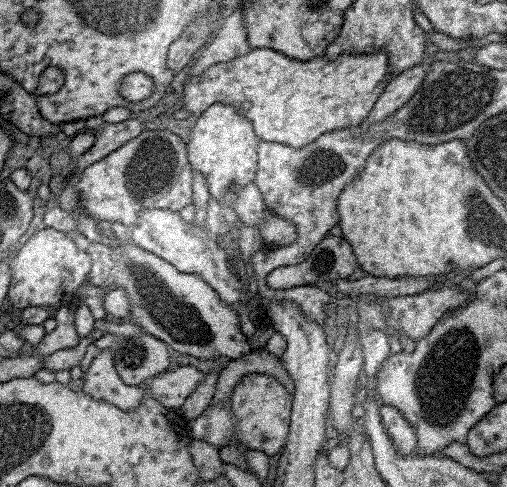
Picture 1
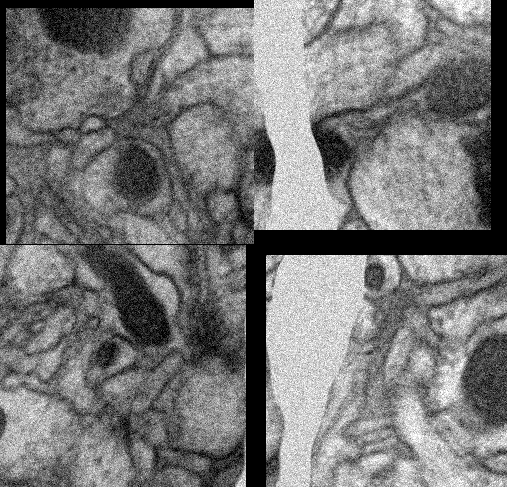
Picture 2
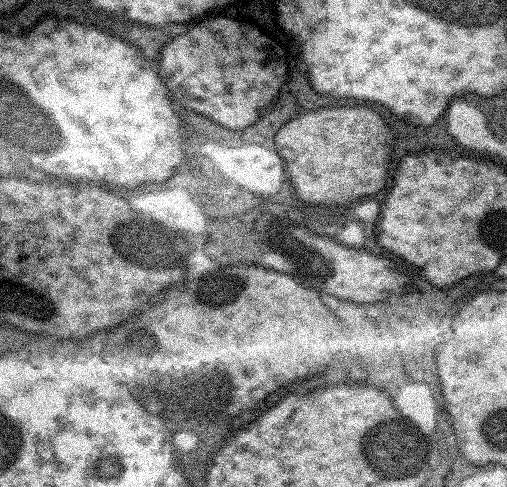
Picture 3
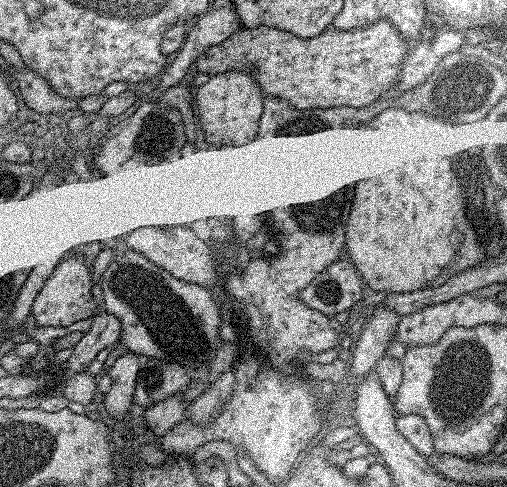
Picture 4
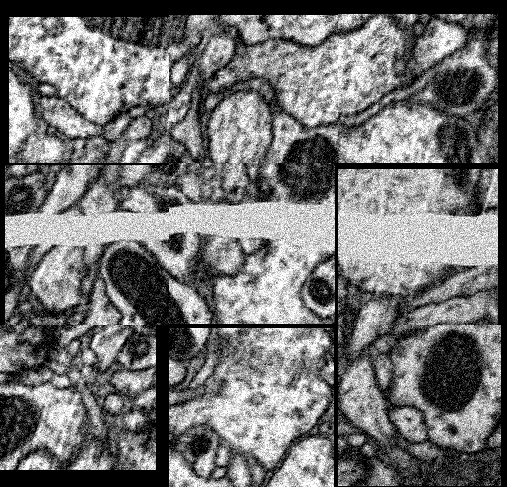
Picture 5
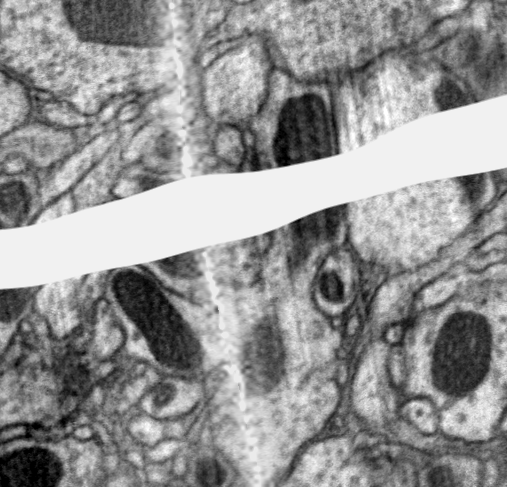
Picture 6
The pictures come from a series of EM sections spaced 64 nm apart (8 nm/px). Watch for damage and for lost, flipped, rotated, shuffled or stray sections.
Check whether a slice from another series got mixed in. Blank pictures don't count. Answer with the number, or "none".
3

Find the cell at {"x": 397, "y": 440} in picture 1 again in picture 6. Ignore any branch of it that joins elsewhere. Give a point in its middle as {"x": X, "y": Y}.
{"x": 421, "y": 412}

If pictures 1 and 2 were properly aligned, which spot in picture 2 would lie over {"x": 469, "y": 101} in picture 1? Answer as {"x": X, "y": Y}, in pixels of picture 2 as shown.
{"x": 475, "y": 86}

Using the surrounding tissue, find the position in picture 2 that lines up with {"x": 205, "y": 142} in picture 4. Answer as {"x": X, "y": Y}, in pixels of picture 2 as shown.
{"x": 192, "y": 181}

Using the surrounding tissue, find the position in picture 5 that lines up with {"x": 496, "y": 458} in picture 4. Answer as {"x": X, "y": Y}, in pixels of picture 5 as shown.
{"x": 485, "y": 452}

